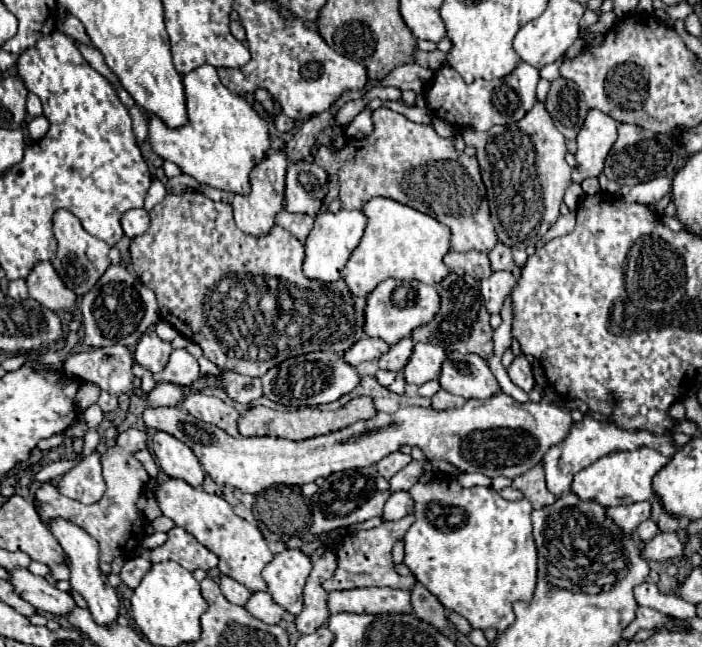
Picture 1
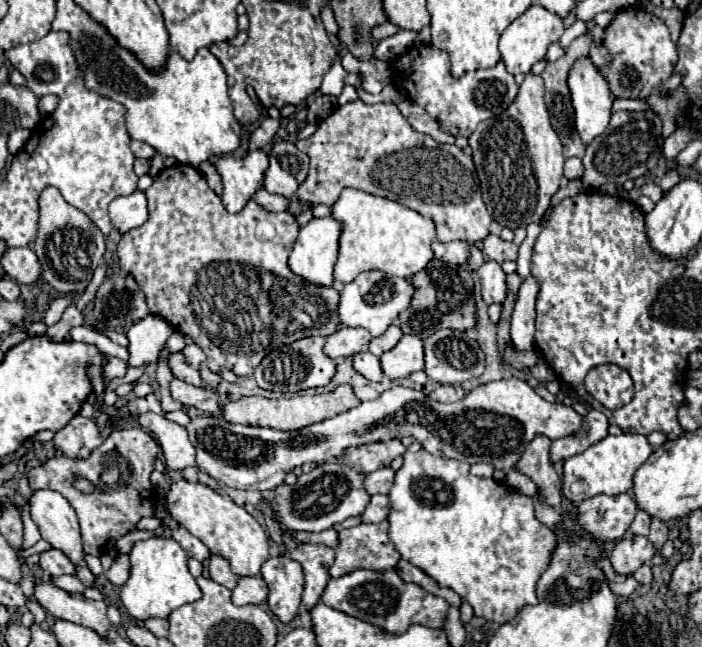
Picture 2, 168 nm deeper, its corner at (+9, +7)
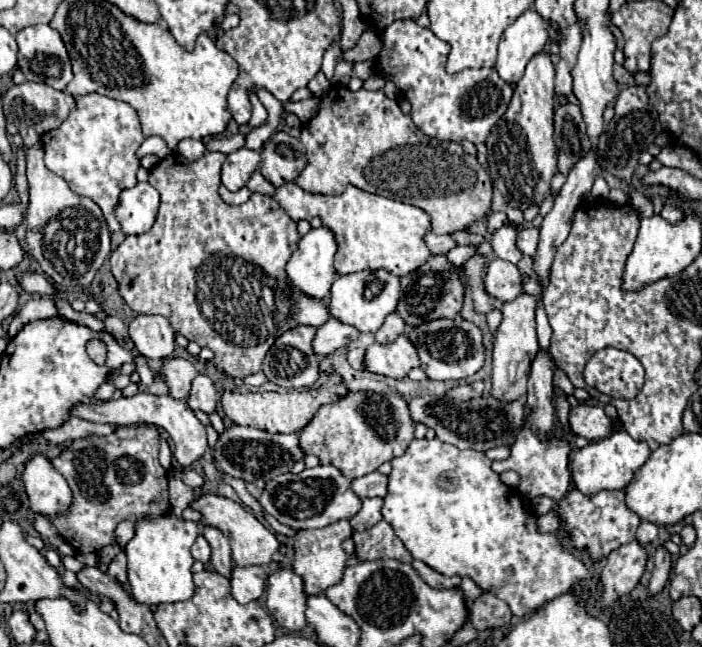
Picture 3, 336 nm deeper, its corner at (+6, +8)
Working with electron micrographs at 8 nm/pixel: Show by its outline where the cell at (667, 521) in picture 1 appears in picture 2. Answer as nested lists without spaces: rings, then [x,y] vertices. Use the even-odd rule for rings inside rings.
[[[652,518],[652,524],[650,524],[650,534],[648,534],[650,542],[660,550],[662,544],[668,540],[668,526],[658,520],[658,518]]]

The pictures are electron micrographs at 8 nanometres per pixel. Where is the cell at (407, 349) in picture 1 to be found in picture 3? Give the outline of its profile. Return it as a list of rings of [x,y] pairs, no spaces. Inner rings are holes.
[[[389,313],[389,315],[385,317],[385,323],[377,329],[375,341],[387,345],[389,341],[395,341],[403,331],[405,331],[405,321],[403,321],[397,313]]]

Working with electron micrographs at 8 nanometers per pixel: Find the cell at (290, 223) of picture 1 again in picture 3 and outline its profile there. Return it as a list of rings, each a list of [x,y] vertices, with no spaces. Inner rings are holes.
[[[257,169],[257,171],[253,171],[253,175],[251,175],[251,179],[247,181],[247,187],[251,189],[251,191],[257,191],[257,193],[261,193],[261,195],[273,195],[273,185],[261,175],[261,171]]]

